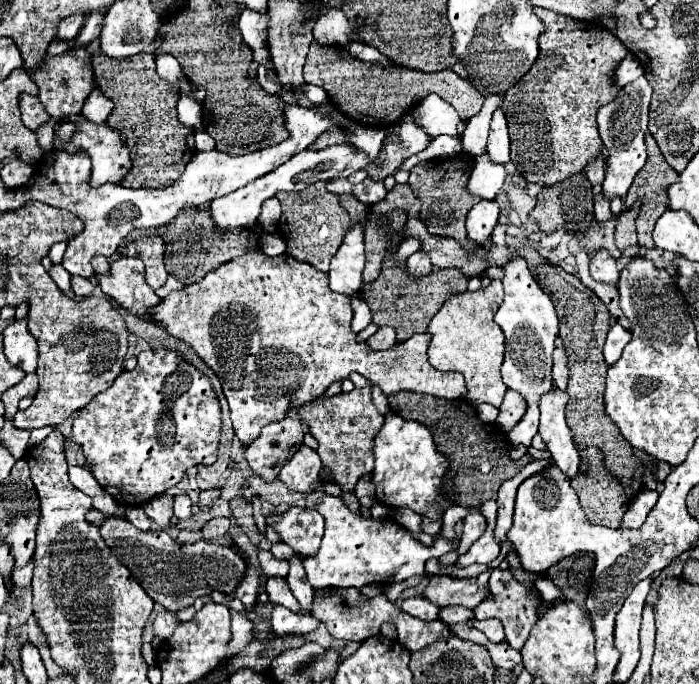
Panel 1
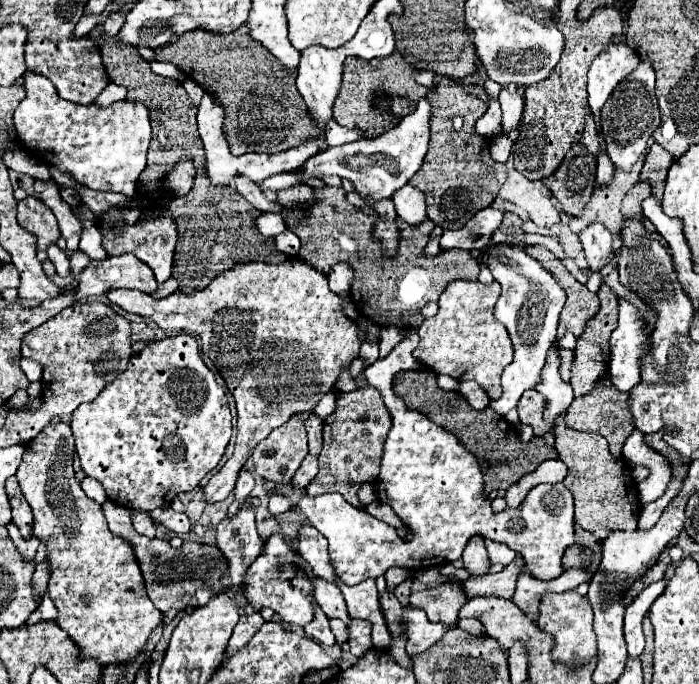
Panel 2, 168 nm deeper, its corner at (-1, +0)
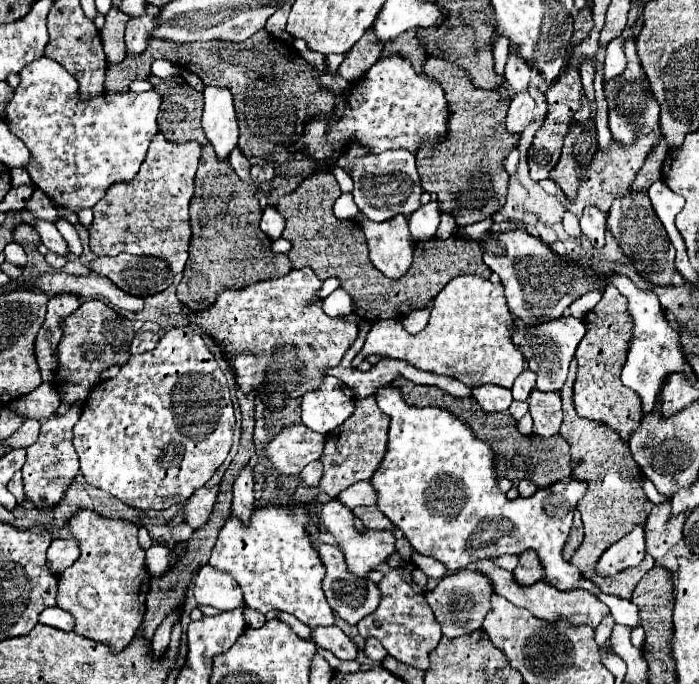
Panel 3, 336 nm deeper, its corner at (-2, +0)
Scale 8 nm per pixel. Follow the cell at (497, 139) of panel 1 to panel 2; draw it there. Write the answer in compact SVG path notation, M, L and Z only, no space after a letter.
M505 86L501 88L499 102L503 110L503 132L509 132L515 128L521 120L523 108L525 108L525 86Z

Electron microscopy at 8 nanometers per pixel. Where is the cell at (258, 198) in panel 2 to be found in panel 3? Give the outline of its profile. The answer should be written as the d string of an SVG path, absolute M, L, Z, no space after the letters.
M232 150L232 154L230 154L230 164L232 164L232 168L234 168L234 172L240 176L240 180L242 182L246 182L246 184L252 184L252 176L250 176L250 162L242 156L242 152L240 150Z

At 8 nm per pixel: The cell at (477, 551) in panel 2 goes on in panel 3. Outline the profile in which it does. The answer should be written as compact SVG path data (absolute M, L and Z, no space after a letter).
M480 558L474 568L492 582L492 588L494 588L496 594L504 596L506 600L510 600L512 604L516 604L516 606L520 606L520 608L530 610L536 618L546 620L546 622L568 620L570 624L574 624L574 628L584 626L584 624L590 626L590 628L596 628L596 626L602 622L602 618L610 612L608 606L602 604L602 602L600 602L592 592L588 592L588 590L560 592L558 588L554 588L554 586L550 586L550 584L546 584L546 582L542 582L542 580L536 582L536 584L532 584L532 586L518 586L518 584L514 582L514 578L512 578L512 572L506 572L506 570L498 568L498 566L494 564L494 560L490 560L490 558Z

